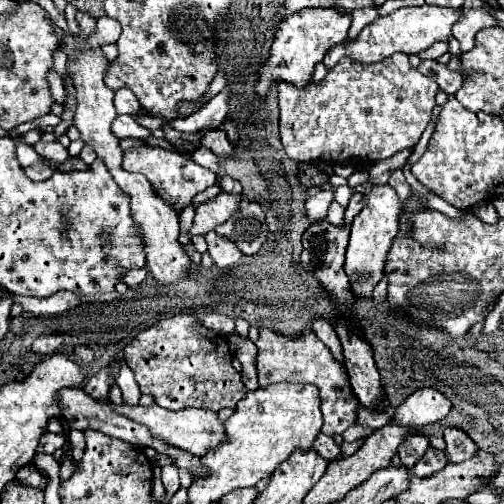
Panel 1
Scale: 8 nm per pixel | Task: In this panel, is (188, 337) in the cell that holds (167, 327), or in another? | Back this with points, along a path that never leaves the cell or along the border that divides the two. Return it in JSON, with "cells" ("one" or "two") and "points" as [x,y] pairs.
{"cells":"one","points":[[179,328]]}

